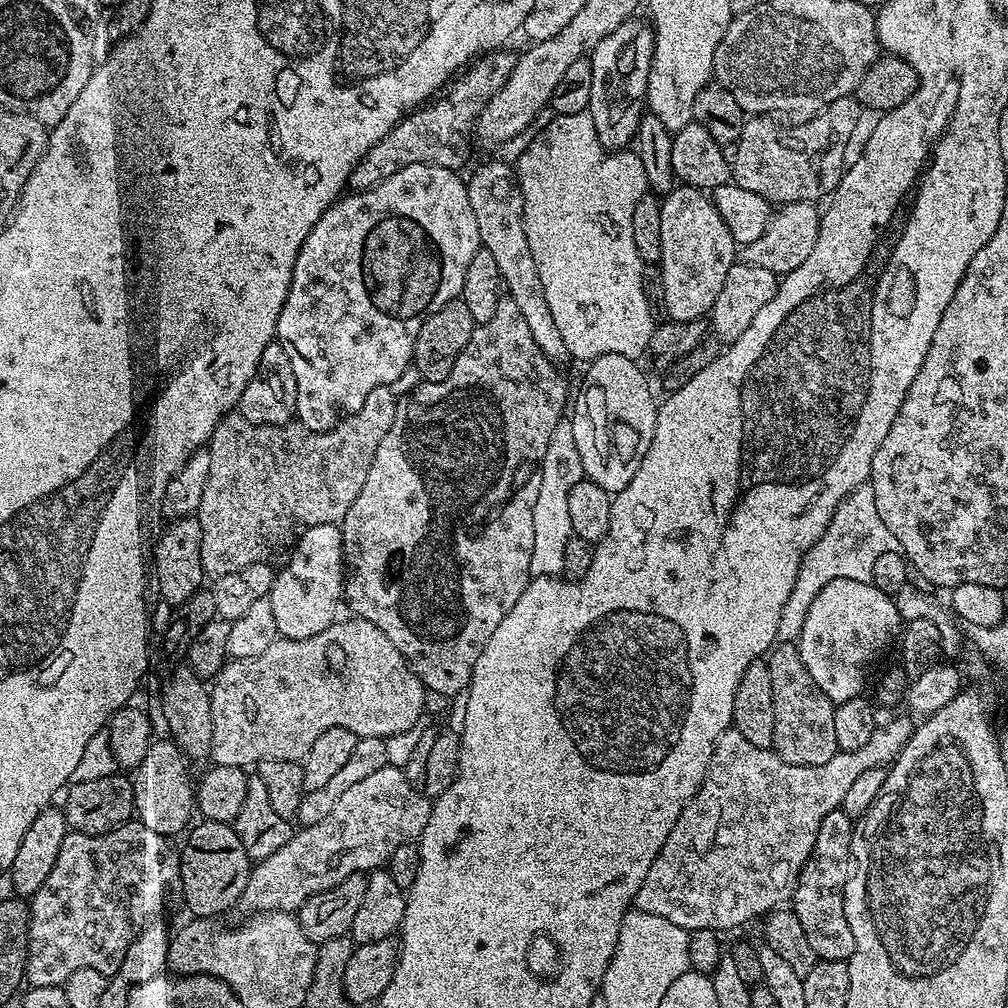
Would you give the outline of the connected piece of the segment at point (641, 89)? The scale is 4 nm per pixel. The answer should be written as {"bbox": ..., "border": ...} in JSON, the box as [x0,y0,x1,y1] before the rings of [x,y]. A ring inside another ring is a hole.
{"bbox":[586,18,654,150],"border":[[[629,18],[595,44],[590,52],[592,85],[586,111],[594,118],[601,144],[620,150],[633,143],[648,99],[654,32],[647,23]]]}

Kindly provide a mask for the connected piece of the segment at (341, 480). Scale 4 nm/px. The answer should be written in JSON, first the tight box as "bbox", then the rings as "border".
{"bbox":[194,385,397,577],"border":[[[389,385],[378,386],[374,390],[370,390],[366,402],[362,402],[362,410],[345,415],[339,424],[325,432],[315,432],[309,428],[303,428],[298,422],[257,424],[249,417],[248,421],[246,417],[236,416],[237,414],[223,416],[216,429],[212,431],[212,439],[206,445],[206,451],[210,458],[209,476],[206,478],[205,489],[202,490],[200,507],[194,513],[195,519],[199,520],[202,526],[202,566],[205,577],[225,576],[234,570],[242,570],[242,566],[271,561],[273,559],[271,556],[276,556],[279,552],[284,551],[287,553],[300,536],[306,534],[311,527],[323,524],[339,525],[343,521],[346,510],[350,510],[350,506],[354,506],[354,498],[358,498],[358,490],[362,490],[362,485],[366,482],[366,474],[370,474],[370,462],[374,462],[374,454],[378,454],[378,446],[382,446],[382,438],[386,438],[390,426],[394,426],[397,403],[397,393],[393,392]]]}

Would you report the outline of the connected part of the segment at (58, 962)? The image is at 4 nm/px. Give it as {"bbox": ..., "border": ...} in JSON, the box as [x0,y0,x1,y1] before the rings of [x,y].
{"bbox":[24,822,180,988],"border":[[[129,822],[120,825],[119,828],[111,828],[108,832],[103,832],[97,836],[91,836],[85,832],[69,830],[66,838],[62,838],[62,850],[58,850],[58,858],[54,861],[54,870],[50,870],[46,882],[38,886],[38,890],[30,898],[30,922],[28,923],[28,957],[24,967],[24,975],[27,983],[32,988],[45,988],[46,986],[63,985],[74,974],[74,970],[83,968],[93,968],[105,974],[117,972],[122,966],[122,958],[126,958],[126,950],[130,950],[130,942],[140,933],[140,929],[149,923],[152,911],[164,900],[164,891],[168,888],[168,883],[175,881],[180,875],[180,858],[177,849],[171,848],[169,841],[165,837],[148,829],[139,822]]]}

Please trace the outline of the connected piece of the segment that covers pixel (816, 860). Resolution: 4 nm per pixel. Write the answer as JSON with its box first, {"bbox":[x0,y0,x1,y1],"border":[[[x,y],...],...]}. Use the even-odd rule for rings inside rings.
{"bbox":[790,810,854,960],"border":[[[842,810],[826,814],[822,818],[822,826],[818,826],[818,838],[814,842],[814,850],[802,866],[800,877],[796,883],[796,889],[790,901],[793,912],[798,914],[798,922],[802,922],[802,931],[806,933],[806,942],[814,949],[817,960],[846,960],[854,954],[854,934],[850,930],[850,922],[846,922],[846,910],[844,909],[844,891],[850,879],[852,871],[852,834],[854,822]]]}

